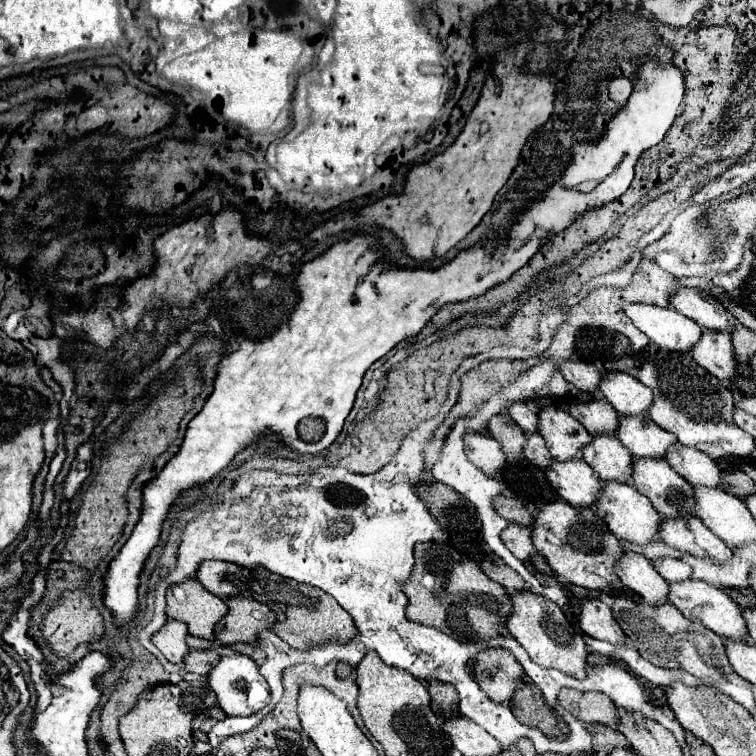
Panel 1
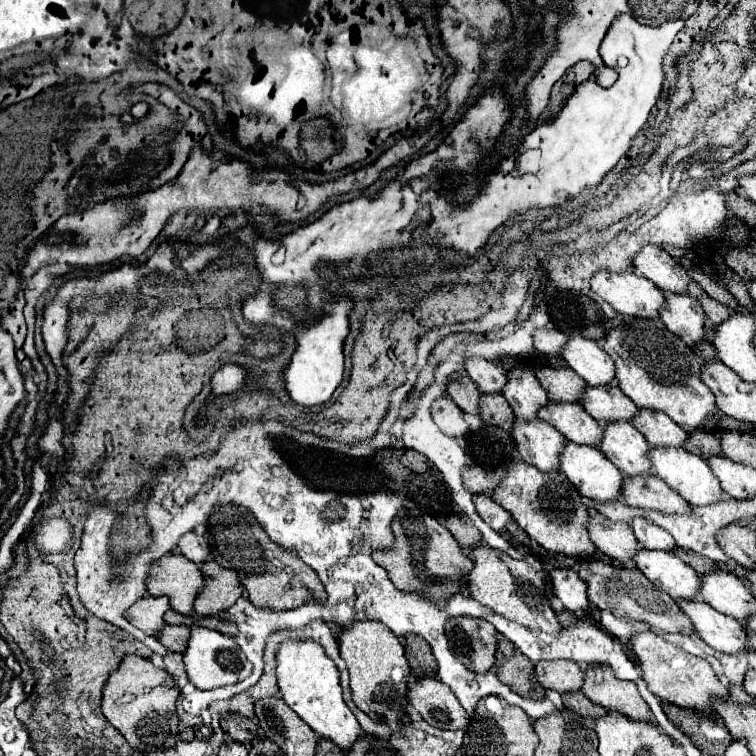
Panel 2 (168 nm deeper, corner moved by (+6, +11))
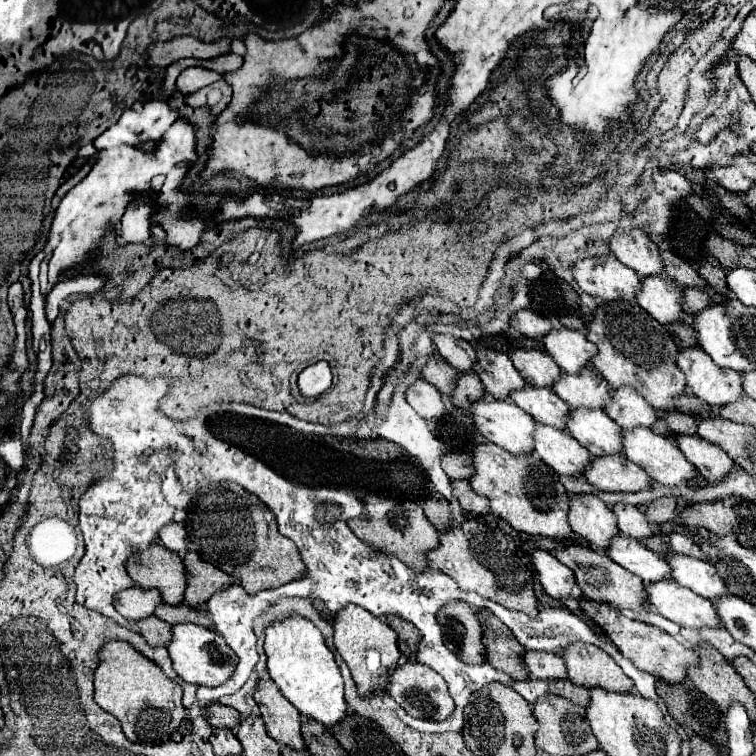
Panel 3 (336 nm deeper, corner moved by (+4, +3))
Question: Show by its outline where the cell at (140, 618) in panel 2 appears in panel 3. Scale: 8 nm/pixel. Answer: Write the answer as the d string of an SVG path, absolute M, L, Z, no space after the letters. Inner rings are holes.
M133 585L131 589L123 589L123 593L117 593L115 597L115 609L131 621L139 621L153 615L159 603L161 593L157 589L139 589L137 585Z

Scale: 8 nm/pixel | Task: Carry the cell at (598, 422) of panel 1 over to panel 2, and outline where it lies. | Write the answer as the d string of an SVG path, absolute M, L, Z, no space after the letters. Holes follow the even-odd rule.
M545 365L545 367L537 367L535 375L541 381L551 401L579 403L579 399L585 395L587 385L583 377L577 377L577 373L573 373L573 369L553 369Z

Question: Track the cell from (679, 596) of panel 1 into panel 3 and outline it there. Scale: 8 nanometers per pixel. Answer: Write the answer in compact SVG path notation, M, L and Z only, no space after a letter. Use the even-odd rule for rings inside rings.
M619 533L619 537L615 537L615 545L607 547L607 555L617 565L639 575L645 583L669 579L669 565L665 563L665 559L661 555L649 551L643 543L631 541L623 533Z

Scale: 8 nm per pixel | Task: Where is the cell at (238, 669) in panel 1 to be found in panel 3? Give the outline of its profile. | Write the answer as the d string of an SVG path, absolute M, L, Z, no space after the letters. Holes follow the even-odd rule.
M179 623L171 627L171 643L167 645L167 651L177 675L183 681L195 683L195 685L207 685L207 687L221 685L231 677L237 663L235 653L219 633L215 633L209 627L201 627L193 623Z

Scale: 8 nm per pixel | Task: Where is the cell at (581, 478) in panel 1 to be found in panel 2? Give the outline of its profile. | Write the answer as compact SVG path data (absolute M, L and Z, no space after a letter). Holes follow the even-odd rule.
M517 419L511 435L517 443L519 455L525 463L541 469L543 473L559 471L561 451L565 451L567 439L545 421L521 421Z

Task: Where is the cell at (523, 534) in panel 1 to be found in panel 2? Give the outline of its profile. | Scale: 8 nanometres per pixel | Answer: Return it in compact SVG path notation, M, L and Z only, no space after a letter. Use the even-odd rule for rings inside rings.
M475 495L475 509L483 517L483 521L497 533L503 533L507 529L507 523L513 519L509 517L509 513L505 513L505 509L501 509L501 505L485 495Z

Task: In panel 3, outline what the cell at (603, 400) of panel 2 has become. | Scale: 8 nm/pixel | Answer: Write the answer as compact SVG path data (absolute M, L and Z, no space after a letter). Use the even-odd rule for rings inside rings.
M583 369L583 373L569 375L561 373L559 381L553 385L553 391L567 401L569 407L591 407L591 409L605 409L611 403L611 387L603 377L599 377L597 369Z

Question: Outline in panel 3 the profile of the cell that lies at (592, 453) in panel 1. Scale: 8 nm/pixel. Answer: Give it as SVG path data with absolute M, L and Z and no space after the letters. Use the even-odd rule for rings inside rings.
M527 383L523 389L513 391L509 399L525 413L529 413L535 421L551 425L555 429L565 429L569 405L561 401L553 389L535 387Z

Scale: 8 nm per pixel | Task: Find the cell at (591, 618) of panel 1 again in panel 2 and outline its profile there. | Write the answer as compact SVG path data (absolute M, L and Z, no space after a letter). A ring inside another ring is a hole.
M553 569L549 573L551 583L553 583L553 593L555 597L563 603L563 607L571 613L583 613L585 609L591 607L589 595L587 595L587 585L585 581L579 579L577 571L573 569Z

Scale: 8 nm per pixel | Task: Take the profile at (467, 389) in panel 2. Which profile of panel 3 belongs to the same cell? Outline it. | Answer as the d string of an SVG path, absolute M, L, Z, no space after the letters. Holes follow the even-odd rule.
M433 353L427 363L421 369L423 379L427 379L431 385L435 385L441 393L451 395L455 381L459 377L459 371L455 367L451 367L447 361L443 361L443 357L439 353Z

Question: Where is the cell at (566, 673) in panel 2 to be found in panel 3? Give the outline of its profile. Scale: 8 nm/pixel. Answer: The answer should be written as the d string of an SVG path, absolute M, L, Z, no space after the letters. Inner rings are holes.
M525 651L523 663L533 677L539 677L539 679L567 679L565 661L557 653Z

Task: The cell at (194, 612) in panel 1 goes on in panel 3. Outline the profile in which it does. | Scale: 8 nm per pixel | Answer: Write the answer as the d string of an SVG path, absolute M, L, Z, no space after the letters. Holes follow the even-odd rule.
M157 543L151 549L129 557L125 569L135 585L143 589L159 589L163 601L169 605L181 603L185 593L185 567L179 553Z

